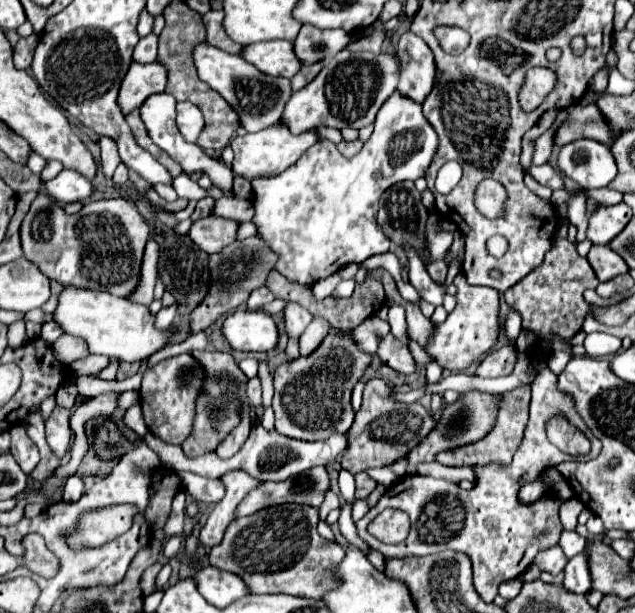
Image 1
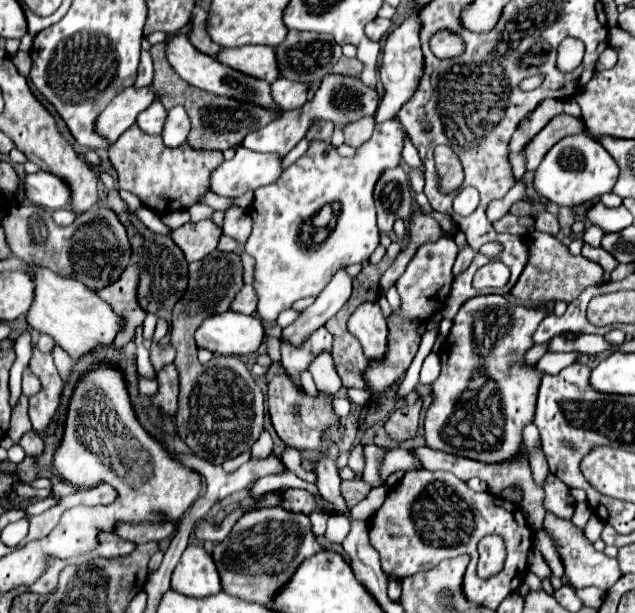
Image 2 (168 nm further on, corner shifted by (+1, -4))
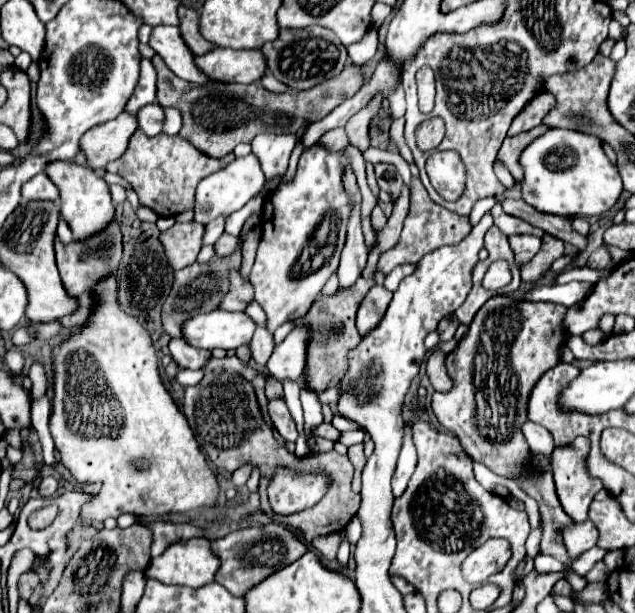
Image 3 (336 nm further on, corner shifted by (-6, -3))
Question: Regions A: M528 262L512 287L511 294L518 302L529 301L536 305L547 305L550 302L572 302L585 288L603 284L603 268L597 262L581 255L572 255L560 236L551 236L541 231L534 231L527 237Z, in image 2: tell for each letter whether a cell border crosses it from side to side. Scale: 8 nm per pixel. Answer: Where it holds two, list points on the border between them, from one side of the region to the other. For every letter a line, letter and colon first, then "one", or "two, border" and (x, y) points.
A: one

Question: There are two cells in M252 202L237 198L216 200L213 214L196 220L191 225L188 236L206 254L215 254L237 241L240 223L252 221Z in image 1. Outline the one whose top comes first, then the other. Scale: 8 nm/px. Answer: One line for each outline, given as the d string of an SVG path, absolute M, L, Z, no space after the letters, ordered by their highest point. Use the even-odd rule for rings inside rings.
M219 198L216 200L213 215L230 218L236 222L252 221L254 207L252 202L237 198Z
M211 214L191 225L188 236L206 254L215 254L237 241L240 222Z

